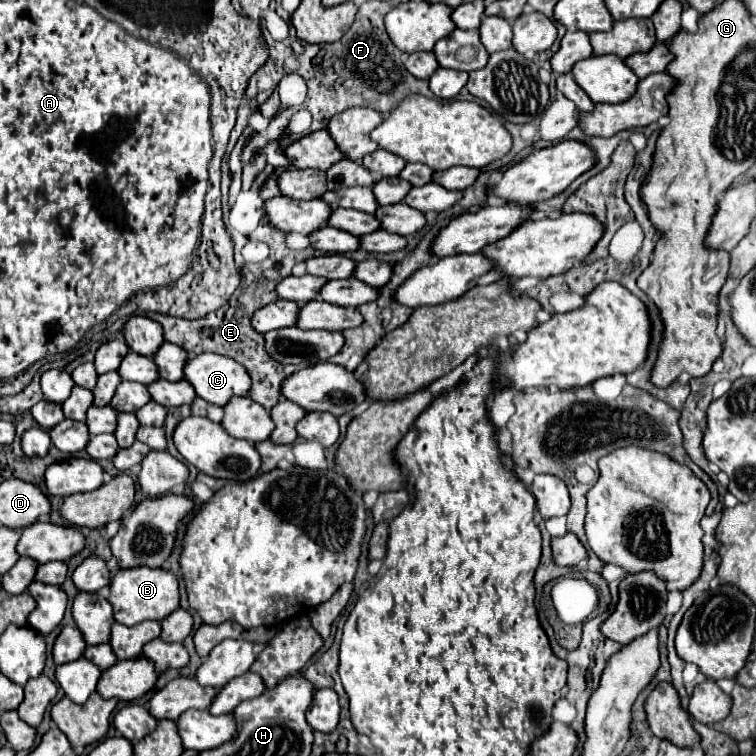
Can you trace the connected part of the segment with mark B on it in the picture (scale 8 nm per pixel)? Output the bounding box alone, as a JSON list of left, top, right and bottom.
[109,566,179,626]

